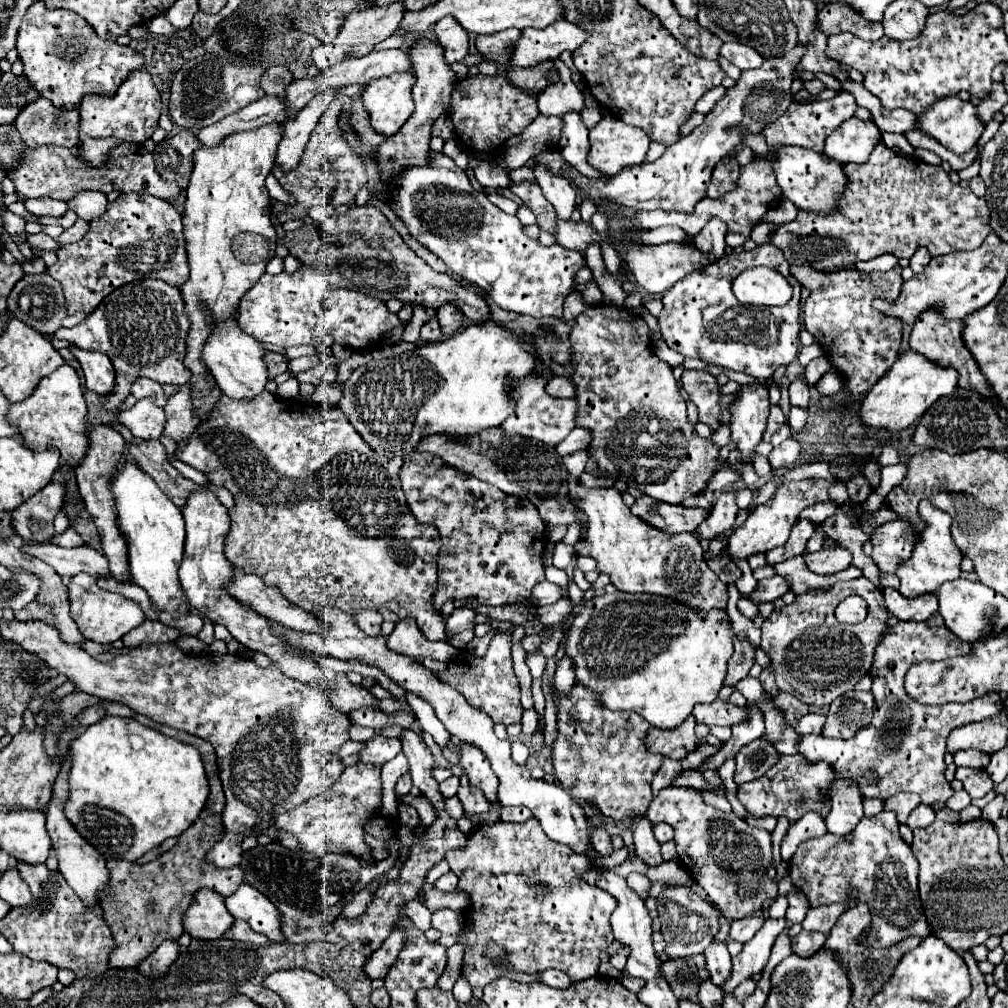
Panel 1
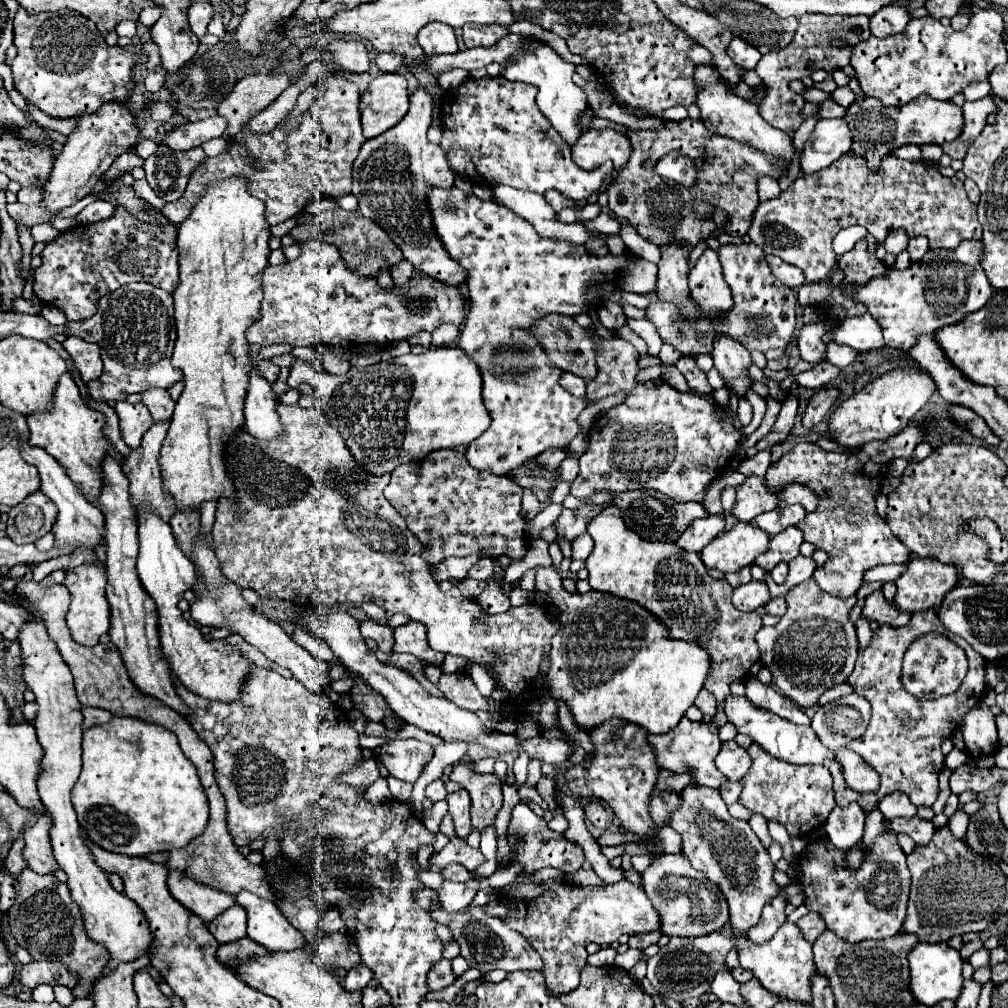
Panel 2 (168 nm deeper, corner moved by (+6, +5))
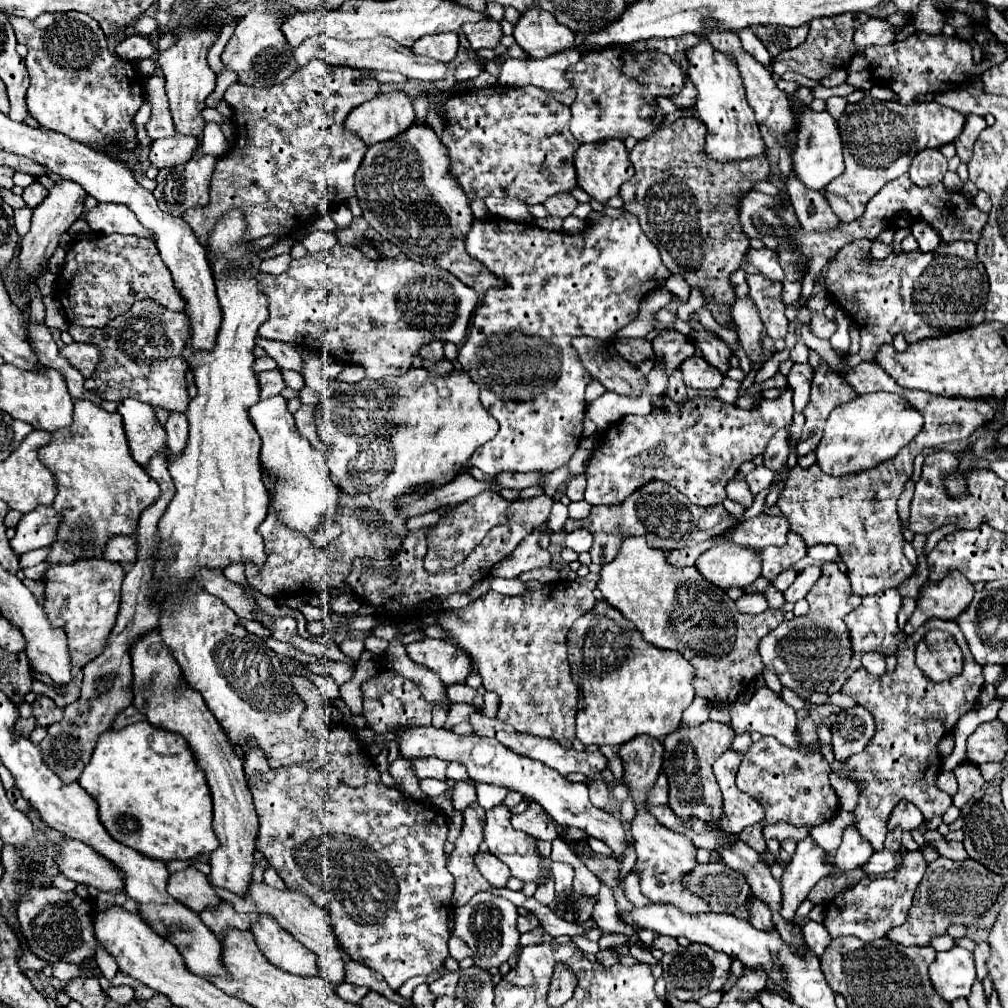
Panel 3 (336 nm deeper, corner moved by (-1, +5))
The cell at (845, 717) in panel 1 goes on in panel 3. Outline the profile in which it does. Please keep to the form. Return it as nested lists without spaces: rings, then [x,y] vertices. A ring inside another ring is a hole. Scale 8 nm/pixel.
[[[857,705],[837,715],[831,733],[835,757],[845,763],[847,757],[863,751],[863,747],[869,743],[871,735],[875,733],[875,723],[871,713],[863,705]]]

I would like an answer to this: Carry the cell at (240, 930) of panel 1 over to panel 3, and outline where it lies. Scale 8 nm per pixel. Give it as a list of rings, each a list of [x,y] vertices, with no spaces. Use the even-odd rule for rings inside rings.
[[[221,901],[219,905],[209,907],[207,911],[201,911],[201,913],[199,913],[199,919],[201,919],[217,937],[221,937],[225,927],[235,927],[235,929],[241,929],[241,931],[251,929],[251,923],[255,923],[257,915],[253,915],[253,913],[237,913],[231,903]]]

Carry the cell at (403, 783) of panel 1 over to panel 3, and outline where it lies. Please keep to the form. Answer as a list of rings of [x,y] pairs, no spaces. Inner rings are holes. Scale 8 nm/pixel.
[[[431,757],[431,759],[413,759],[413,767],[415,767],[415,773],[419,779],[425,779],[425,777],[433,777],[433,779],[439,779],[439,781],[445,781],[445,767],[447,763],[437,759],[437,757]]]

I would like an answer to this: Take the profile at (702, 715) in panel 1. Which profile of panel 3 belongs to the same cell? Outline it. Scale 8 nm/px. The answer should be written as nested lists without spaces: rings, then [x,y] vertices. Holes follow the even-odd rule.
[[[931,619],[919,631],[909,635],[897,651],[897,669],[893,673],[885,673],[883,677],[869,675],[863,667],[857,669],[843,685],[843,693],[851,695],[859,705],[867,707],[875,719],[875,735],[867,743],[867,747],[855,757],[847,759],[847,767],[841,767],[839,761],[833,763],[833,769],[843,773],[847,779],[863,781],[863,793],[859,797],[855,815],[857,815],[857,831],[871,843],[873,851],[881,851],[885,843],[885,827],[893,807],[905,799],[913,803],[925,819],[943,815],[951,805],[951,797],[937,789],[935,777],[941,771],[941,757],[937,751],[937,743],[949,733],[961,715],[975,709],[977,697],[983,687],[981,665],[969,653],[963,633],[959,631],[955,621]],[[941,629],[953,635],[963,651],[963,673],[955,679],[943,683],[931,683],[919,667],[915,665],[915,647],[917,643],[931,631]]]

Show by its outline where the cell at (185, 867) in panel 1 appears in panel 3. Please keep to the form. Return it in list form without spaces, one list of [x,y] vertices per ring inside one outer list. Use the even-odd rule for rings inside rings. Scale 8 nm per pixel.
[[[251,883],[249,895],[247,897],[235,897],[229,891],[219,891],[215,889],[215,893],[223,899],[229,901],[235,911],[243,911],[243,913],[265,913],[271,915],[287,933],[291,933],[295,939],[299,939],[299,943],[307,945],[313,953],[317,953],[319,957],[319,967],[321,967],[321,975],[331,981],[331,983],[343,983],[345,981],[345,969],[343,969],[343,957],[341,957],[341,949],[339,949],[339,941],[335,935],[335,929],[331,927],[331,917],[329,911],[319,909],[307,895],[293,891],[293,889],[273,889],[269,885],[259,885],[259,883]]]

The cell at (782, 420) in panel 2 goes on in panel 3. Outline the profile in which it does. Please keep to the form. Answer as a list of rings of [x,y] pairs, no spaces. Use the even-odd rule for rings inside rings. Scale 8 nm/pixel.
[[[779,431],[773,439],[771,439],[771,443],[767,445],[767,451],[765,451],[765,455],[763,455],[763,463],[773,471],[773,473],[779,473],[783,467],[785,467],[785,463],[787,463],[787,457],[789,457],[789,441],[787,441],[787,431]]]

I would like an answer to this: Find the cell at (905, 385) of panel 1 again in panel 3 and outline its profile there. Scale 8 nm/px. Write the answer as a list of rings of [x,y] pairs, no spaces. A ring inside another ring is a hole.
[[[867,393],[861,397],[855,397],[853,401],[839,405],[835,411],[831,411],[831,415],[827,417],[825,423],[825,431],[823,431],[823,439],[817,445],[817,465],[833,477],[845,477],[851,473],[861,473],[861,471],[869,471],[875,469],[877,465],[893,459],[905,445],[909,445],[917,433],[923,427],[923,417],[917,409],[913,409],[903,397],[893,397],[891,393]]]

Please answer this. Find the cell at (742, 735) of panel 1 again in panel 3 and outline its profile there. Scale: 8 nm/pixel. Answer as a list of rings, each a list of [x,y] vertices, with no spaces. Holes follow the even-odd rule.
[[[659,775],[655,787],[649,791],[647,803],[649,805],[665,805],[667,803],[667,779],[665,779],[665,775]]]

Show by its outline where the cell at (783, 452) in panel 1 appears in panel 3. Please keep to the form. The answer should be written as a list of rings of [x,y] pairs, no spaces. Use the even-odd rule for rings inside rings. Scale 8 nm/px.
[[[759,465],[759,467],[755,467],[755,469],[747,475],[747,485],[749,485],[751,493],[753,493],[753,495],[757,495],[759,491],[769,489],[769,485],[771,485],[773,477],[775,477],[775,475],[773,475],[765,465]]]

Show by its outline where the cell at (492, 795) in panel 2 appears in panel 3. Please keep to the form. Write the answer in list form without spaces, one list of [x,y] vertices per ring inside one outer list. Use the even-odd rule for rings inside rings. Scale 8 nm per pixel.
[[[499,805],[499,807],[493,807],[487,811],[487,823],[485,823],[485,843],[489,845],[489,851],[499,857],[509,869],[511,869],[511,875],[525,881],[525,883],[537,883],[537,885],[543,885],[545,879],[551,875],[551,871],[543,873],[541,871],[541,863],[543,863],[543,855],[539,853],[537,849],[537,839],[531,837],[531,835],[525,835],[521,831],[515,831],[511,827],[511,813],[507,807]]]

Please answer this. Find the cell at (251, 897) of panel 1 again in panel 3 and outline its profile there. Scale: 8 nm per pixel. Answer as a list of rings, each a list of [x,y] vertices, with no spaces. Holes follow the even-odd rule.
[[[261,915],[251,931],[259,949],[275,967],[293,975],[319,977],[317,955],[281,929],[269,915]]]

